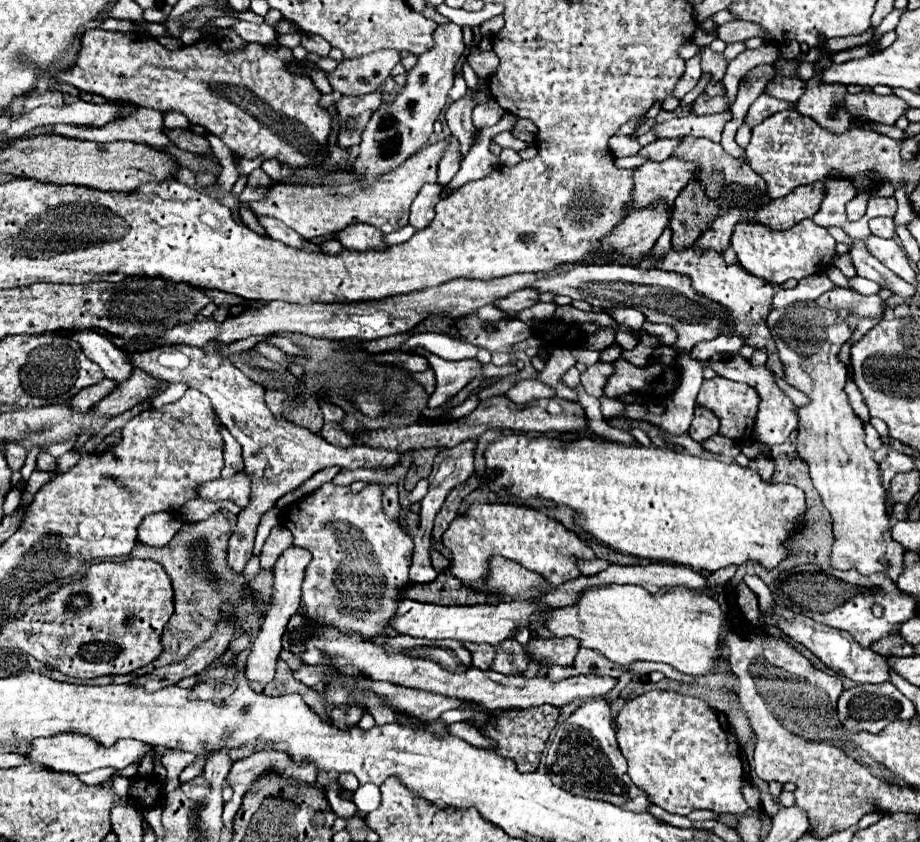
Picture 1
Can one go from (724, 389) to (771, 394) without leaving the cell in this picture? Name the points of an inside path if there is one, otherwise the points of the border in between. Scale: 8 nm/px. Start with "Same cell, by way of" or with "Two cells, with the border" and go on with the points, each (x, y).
Two cells, with the border (717, 375), (734, 382), (749, 384), (758, 393), (760, 403), (758, 404), (757, 416), (755, 417), (752, 438)

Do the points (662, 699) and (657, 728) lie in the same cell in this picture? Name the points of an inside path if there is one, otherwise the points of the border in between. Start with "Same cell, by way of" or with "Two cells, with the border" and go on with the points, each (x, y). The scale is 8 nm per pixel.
Same cell, by way of (661, 714)

